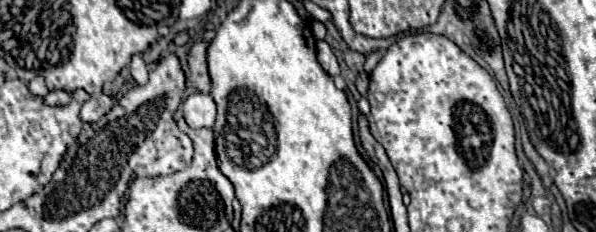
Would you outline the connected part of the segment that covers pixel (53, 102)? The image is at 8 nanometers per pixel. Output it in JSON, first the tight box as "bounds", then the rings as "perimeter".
{"bounds":[43,90,69,106],"perimeter":[[[55,90],[55,92],[49,92],[47,96],[43,96],[43,102],[47,106],[65,106],[69,102],[69,94],[63,90]]]}

